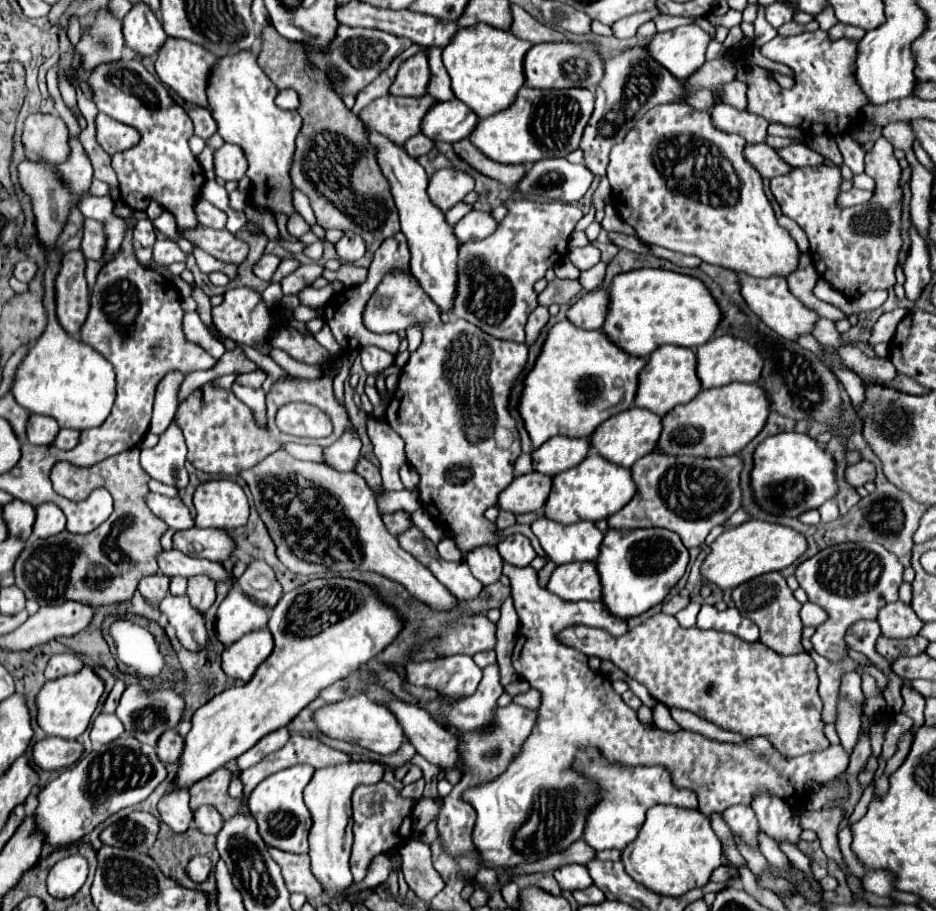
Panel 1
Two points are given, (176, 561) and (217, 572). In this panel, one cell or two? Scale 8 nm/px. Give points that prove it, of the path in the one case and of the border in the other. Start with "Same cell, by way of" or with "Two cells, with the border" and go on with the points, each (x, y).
Same cell, by way of (196, 569)

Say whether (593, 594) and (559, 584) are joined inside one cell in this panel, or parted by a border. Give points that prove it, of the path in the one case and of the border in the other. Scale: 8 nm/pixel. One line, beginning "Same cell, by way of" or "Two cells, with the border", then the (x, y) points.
Same cell, by way of (572, 594)

